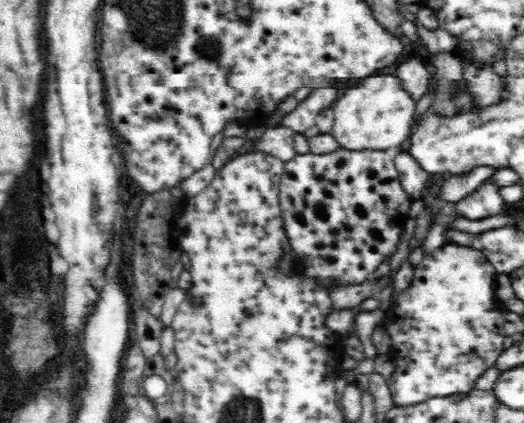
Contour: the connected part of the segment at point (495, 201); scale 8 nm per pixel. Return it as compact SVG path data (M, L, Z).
M490 180L477 184L473 193L463 200L453 204L457 215L472 221L487 219L491 216L503 214L503 199L499 194L499 187L493 185Z

